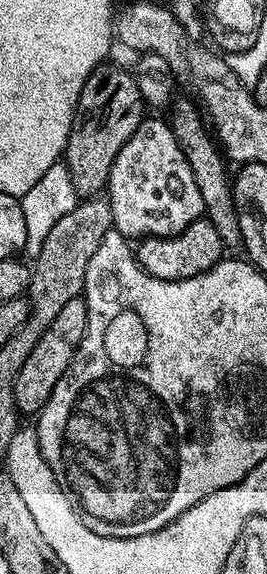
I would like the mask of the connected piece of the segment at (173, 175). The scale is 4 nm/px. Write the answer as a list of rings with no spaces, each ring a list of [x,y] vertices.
[[[150,116],[143,117],[136,132],[132,132],[128,144],[120,148],[120,156],[116,156],[112,164],[104,194],[112,208],[113,229],[123,234],[127,240],[171,238],[206,213],[204,200],[200,200],[200,188],[196,188],[196,180],[188,176],[184,152],[180,152],[180,144],[169,121],[162,119],[161,122]]]

